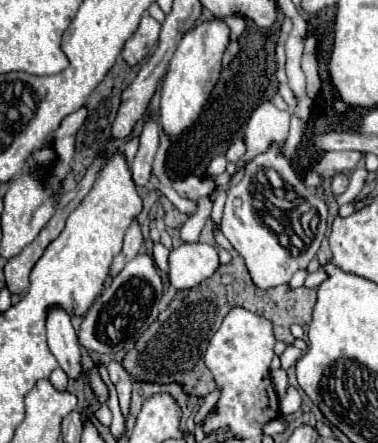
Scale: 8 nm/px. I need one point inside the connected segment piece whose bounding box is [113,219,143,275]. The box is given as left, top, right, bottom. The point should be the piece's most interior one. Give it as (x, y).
(133, 238)

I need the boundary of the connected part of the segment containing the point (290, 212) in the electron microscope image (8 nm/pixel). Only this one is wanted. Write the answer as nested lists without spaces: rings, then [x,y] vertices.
[[[277,147],[269,149],[263,155],[257,155],[247,167],[245,175],[239,183],[231,185],[227,189],[227,201],[225,211],[221,219],[221,231],[229,239],[229,243],[239,251],[239,255],[245,259],[245,265],[251,273],[251,279],[257,287],[269,289],[283,283],[289,283],[293,273],[297,269],[305,269],[309,261],[315,257],[325,231],[327,231],[327,203],[317,199],[313,191],[309,191],[299,175],[293,171],[289,161],[279,153]]]

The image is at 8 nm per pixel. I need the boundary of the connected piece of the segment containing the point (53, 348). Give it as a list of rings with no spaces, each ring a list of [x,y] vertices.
[[[53,307],[47,317],[47,343],[49,351],[55,355],[67,377],[79,379],[83,373],[81,347],[77,343],[77,333],[71,325],[71,317],[59,307]]]

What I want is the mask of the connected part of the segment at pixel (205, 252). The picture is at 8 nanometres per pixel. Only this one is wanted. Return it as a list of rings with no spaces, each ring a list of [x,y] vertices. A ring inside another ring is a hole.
[[[183,243],[169,253],[169,281],[177,291],[209,279],[219,267],[217,249],[207,243]]]

